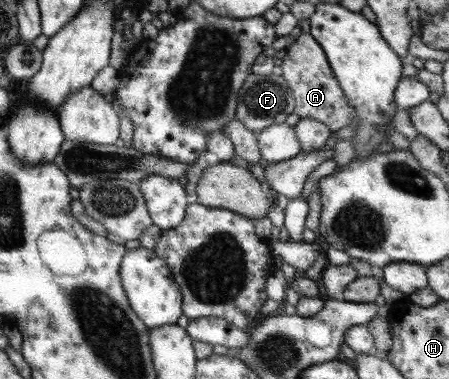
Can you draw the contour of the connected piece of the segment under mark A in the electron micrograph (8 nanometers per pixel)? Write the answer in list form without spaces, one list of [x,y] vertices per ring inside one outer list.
[[[301,32],[294,42],[281,56],[282,78],[292,92],[294,100],[294,114],[299,118],[314,118],[328,126],[329,130],[336,131],[344,126],[356,123],[354,108],[348,104],[338,82],[334,78],[324,51],[310,33]]]

